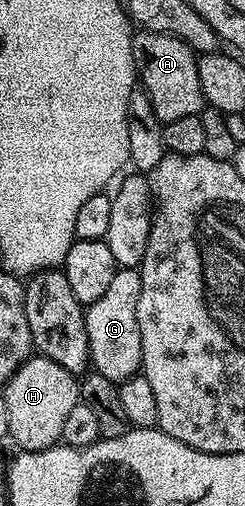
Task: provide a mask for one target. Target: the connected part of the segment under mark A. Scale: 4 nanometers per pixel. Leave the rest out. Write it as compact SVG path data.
M139 31L132 36L135 71L141 87L153 103L153 112L164 123L173 119L198 117L205 108L201 75L197 75L199 57L181 38L172 34Z

